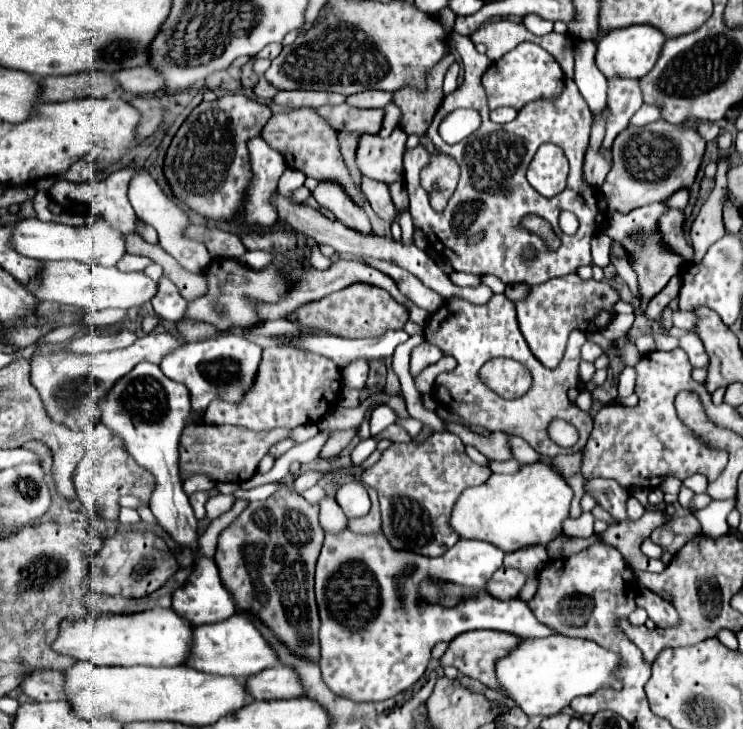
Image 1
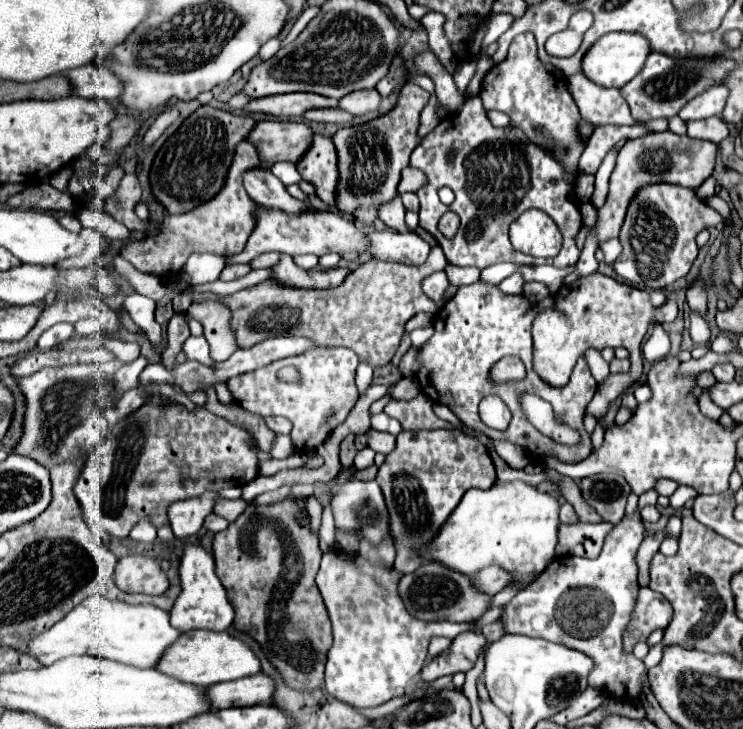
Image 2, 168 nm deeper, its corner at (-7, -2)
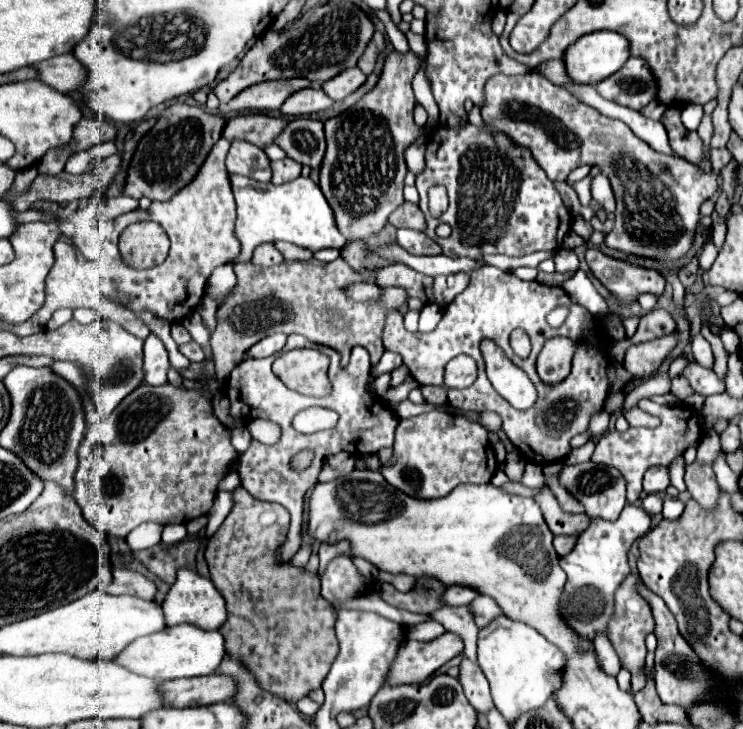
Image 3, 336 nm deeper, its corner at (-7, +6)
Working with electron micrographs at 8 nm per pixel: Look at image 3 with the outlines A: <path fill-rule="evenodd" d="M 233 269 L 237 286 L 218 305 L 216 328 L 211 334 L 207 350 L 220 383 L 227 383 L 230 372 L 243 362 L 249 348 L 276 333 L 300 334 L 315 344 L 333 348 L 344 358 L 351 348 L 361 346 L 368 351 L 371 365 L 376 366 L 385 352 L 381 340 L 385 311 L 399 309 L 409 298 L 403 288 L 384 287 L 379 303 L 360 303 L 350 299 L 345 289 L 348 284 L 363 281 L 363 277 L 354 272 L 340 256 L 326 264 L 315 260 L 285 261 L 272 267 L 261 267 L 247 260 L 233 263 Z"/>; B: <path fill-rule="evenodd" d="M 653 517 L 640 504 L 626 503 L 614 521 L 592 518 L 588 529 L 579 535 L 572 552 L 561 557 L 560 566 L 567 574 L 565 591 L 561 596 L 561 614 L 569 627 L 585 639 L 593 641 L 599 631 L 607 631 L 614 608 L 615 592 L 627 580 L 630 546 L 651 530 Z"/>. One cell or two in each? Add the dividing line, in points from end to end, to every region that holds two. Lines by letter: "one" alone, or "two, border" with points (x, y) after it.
A: one
B: one

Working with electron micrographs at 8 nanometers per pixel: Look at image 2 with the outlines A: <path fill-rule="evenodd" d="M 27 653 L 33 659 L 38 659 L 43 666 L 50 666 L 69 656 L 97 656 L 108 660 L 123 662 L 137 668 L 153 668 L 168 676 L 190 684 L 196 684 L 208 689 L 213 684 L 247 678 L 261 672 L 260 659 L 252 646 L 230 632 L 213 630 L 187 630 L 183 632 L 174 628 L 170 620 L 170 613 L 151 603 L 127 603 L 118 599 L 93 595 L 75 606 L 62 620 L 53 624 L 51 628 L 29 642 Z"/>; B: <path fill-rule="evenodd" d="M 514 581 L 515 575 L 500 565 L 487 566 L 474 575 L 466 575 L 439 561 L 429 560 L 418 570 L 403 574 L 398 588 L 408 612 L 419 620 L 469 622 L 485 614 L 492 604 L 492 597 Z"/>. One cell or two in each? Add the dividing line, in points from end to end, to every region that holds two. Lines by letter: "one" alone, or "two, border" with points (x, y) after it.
A: two, border (183, 633), (159, 660), (157, 668)
B: two, border (471, 575), (472, 582), (480, 590), (488, 592), (492, 596)

